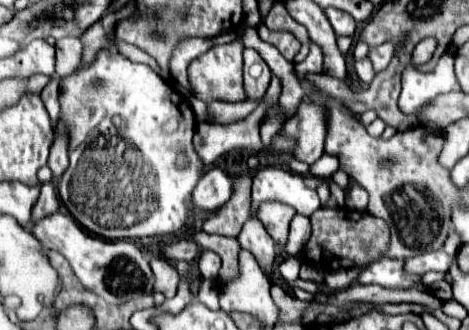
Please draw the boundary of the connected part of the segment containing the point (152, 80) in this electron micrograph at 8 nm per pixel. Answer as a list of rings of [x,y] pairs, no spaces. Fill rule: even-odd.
[[[101,51],[101,55],[97,55],[97,59],[93,61],[93,65],[89,65],[89,69],[77,71],[75,75],[69,75],[61,81],[61,121],[65,121],[67,131],[69,131],[69,167],[67,171],[59,177],[57,187],[59,187],[59,195],[63,199],[63,203],[67,205],[69,213],[83,225],[87,227],[91,233],[105,237],[105,239],[143,239],[143,237],[167,237],[167,235],[177,235],[189,221],[189,217],[193,217],[197,213],[191,193],[203,173],[203,161],[197,155],[195,147],[193,147],[193,129],[195,129],[195,115],[193,109],[187,101],[183,101],[183,97],[169,85],[165,83],[151,67],[141,65],[141,63],[119,63],[119,73],[111,73],[109,71],[109,51]],[[185,151],[189,155],[189,167],[187,169],[177,169],[175,167],[175,159],[177,153]]]

